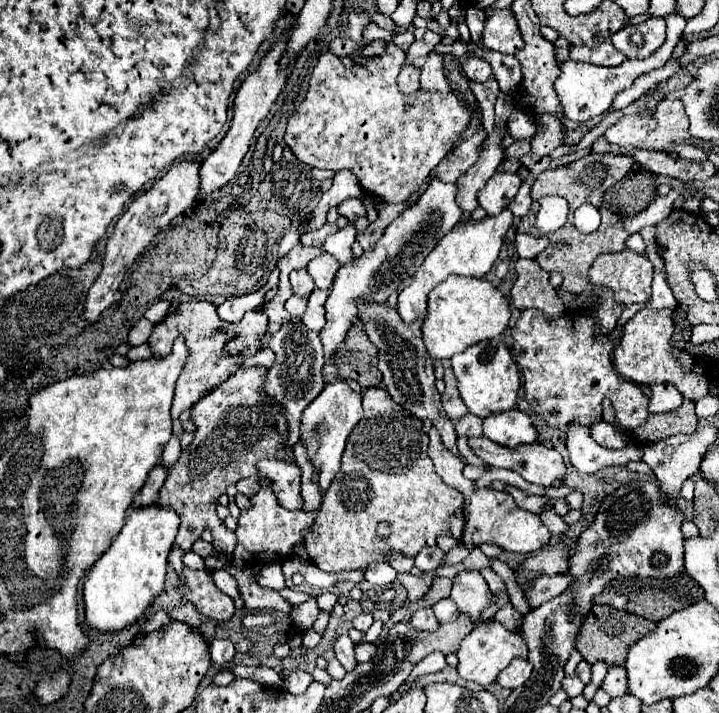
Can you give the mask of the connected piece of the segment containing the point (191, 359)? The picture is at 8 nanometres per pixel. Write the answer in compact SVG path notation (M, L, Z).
M194 300L194 302L186 302L178 306L178 312L174 316L166 316L162 322L158 322L152 330L152 336L148 340L154 356L166 356L172 350L172 342L176 340L176 336L184 336L186 338L186 346L188 346L188 362L176 382L176 396L174 396L174 404L172 404L172 418L176 420L184 410L188 410L194 402L198 402L206 392L210 392L212 388L220 386L230 372L236 372L238 364L258 352L258 338L262 338L262 334L268 328L268 318L264 312L246 312L244 318L236 324L226 324L218 318L216 314L216 306L208 300Z

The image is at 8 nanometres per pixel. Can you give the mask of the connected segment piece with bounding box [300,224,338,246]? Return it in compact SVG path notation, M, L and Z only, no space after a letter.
M324 224L320 230L314 230L314 232L304 234L304 236L300 238L300 242L302 242L302 244L308 244L308 246L322 246L324 240L326 240L330 234L334 234L334 232L338 232L338 226L336 226L336 224L334 224L334 226Z

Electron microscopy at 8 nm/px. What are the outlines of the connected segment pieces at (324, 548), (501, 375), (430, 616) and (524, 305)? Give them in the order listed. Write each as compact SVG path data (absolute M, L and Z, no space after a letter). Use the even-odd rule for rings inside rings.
M382 386L366 388L362 406L364 416L346 440L340 472L322 496L314 526L302 536L310 560L324 572L366 570L390 550L416 556L424 546L434 546L440 534L448 534L448 520L464 500L436 474L426 452L428 434L418 418L396 406ZM380 522L388 522L388 538L376 534Z
M500 338L482 340L478 344L468 346L464 352L452 356L452 368L458 380L460 396L472 414L486 418L490 414L498 414L516 406L520 374L516 362L512 360L510 350Z
M422 608L422 610L418 610L418 612L412 616L410 624L412 624L416 630L434 630L434 626L438 626L438 620L436 620L432 608Z
M534 258L516 260L516 282L512 286L512 304L518 310L536 308L548 320L558 320L566 312L554 286L548 280L548 272L538 266Z

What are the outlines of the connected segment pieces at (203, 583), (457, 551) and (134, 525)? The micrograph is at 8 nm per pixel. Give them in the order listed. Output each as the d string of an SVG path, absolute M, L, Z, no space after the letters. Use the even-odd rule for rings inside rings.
M184 566L180 580L180 596L186 598L202 616L216 620L216 622L226 622L232 618L234 614L234 604L232 600L216 588L216 584L212 582L210 572L204 568L204 574L200 574L200 570L192 570Z
M460 542L458 546L450 548L450 552L448 552L446 558L444 558L444 564L458 564L458 562L462 562L468 554L470 554L470 546L466 546L464 542Z
M140 506L126 516L122 530L112 538L108 550L96 560L86 582L86 622L100 632L116 632L136 622L152 600L164 590L166 556L178 534L180 518L174 510L158 506Z

